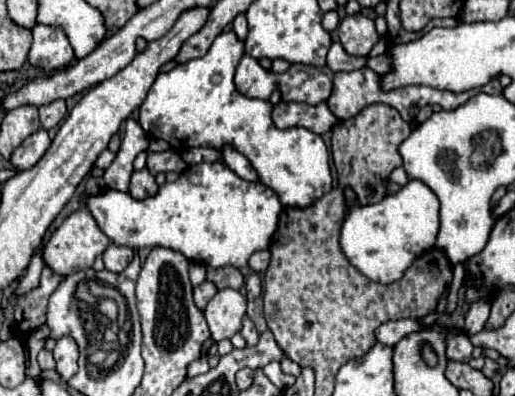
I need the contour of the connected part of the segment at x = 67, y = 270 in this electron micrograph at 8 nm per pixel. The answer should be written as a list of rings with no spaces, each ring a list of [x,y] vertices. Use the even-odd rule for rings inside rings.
[[[82,205],[78,211],[74,211],[70,217],[64,219],[64,223],[50,235],[50,239],[44,245],[44,261],[50,269],[54,269],[60,275],[70,275],[80,269],[90,269],[94,259],[106,251],[106,247],[112,241],[100,231],[96,225],[90,209]]]

